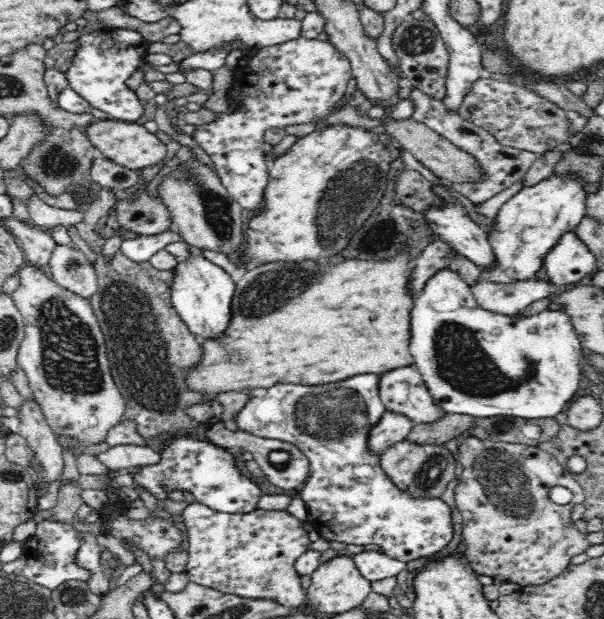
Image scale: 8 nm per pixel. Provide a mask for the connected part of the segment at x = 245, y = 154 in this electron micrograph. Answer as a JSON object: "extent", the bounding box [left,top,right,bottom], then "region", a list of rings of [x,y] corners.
{"extent":[190,38,352,216],"region":[[[296,38],[288,40],[282,44],[272,44],[272,46],[250,47],[244,56],[248,62],[244,66],[237,66],[234,69],[232,98],[235,107],[231,103],[229,112],[219,112],[214,121],[208,124],[198,124],[190,133],[196,144],[204,150],[210,157],[214,170],[220,177],[226,190],[232,195],[232,199],[245,210],[246,214],[258,216],[257,211],[262,209],[264,203],[264,193],[262,190],[268,186],[270,164],[267,162],[265,153],[264,135],[266,130],[308,122],[320,122],[330,113],[334,112],[344,94],[346,94],[346,84],[352,78],[352,66],[348,58],[344,57],[332,43],[324,42],[316,38]]]}

